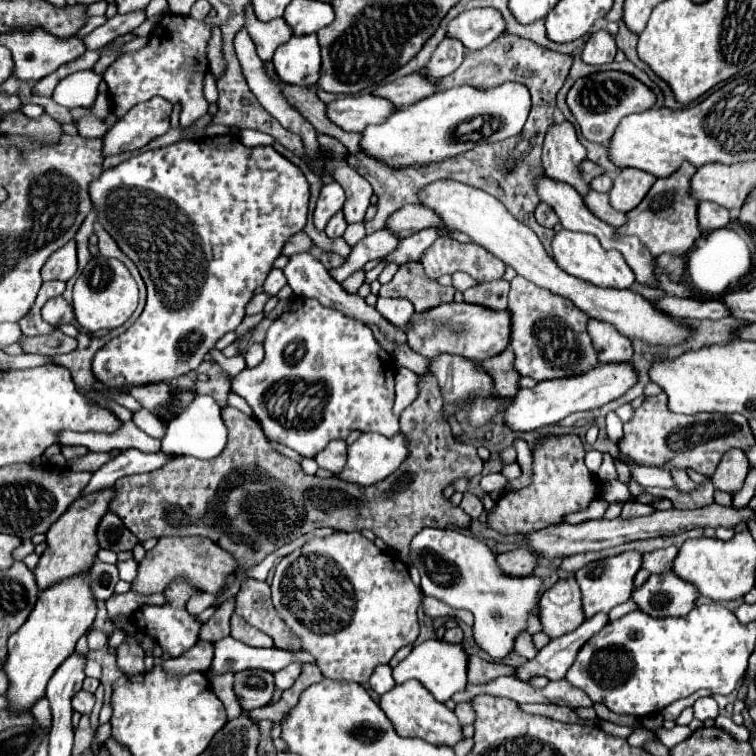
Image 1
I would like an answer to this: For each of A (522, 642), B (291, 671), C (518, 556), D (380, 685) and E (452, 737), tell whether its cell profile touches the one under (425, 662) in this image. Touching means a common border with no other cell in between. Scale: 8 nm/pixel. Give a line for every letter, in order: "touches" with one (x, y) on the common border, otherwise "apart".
A: apart
B: apart
C: apart
D: touches (392, 676)
E: touches (424, 689)

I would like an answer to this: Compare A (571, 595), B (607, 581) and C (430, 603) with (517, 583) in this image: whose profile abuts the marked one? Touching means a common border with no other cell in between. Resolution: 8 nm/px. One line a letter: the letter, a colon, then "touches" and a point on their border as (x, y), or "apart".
A: touches (538, 605)
B: apart
C: touches (452, 606)

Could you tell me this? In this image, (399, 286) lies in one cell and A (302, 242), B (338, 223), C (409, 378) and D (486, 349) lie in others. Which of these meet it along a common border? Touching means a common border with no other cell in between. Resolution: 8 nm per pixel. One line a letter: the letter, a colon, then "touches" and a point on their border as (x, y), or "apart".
A: apart
B: apart
C: apart
D: touches (433, 307)

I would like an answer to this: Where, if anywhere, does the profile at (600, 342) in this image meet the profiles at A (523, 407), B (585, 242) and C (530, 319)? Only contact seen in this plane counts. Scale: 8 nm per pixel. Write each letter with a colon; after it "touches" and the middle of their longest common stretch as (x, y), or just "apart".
A: touches (614, 362)
B: apart
C: touches (591, 341)

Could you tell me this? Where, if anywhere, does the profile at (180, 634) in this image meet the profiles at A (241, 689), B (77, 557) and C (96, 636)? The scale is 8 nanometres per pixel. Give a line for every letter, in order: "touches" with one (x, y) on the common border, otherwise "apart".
A: apart
B: apart
C: apart

